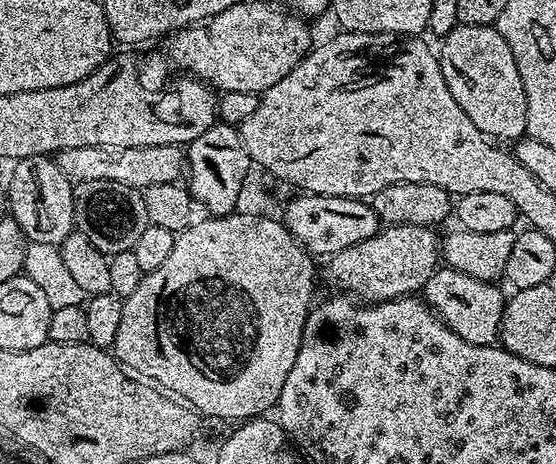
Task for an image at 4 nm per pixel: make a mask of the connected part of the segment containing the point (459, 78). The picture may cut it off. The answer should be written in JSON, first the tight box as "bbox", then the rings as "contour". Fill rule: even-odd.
{"bbox":[440,23,526,141],"contour":[[[462,23],[454,26],[441,43],[440,62],[448,93],[452,93],[456,105],[468,113],[468,121],[495,140],[517,141],[523,138],[526,135],[524,81],[520,81],[516,57],[512,57],[512,49],[508,49],[508,41],[504,41],[497,26]]]}

